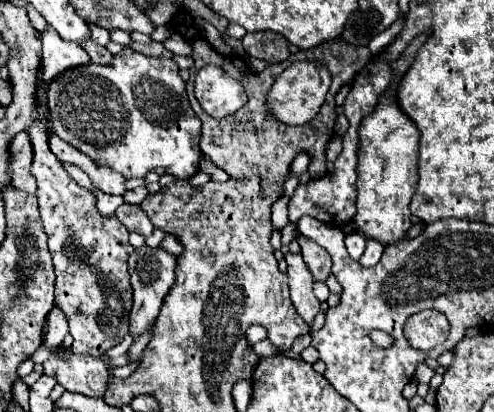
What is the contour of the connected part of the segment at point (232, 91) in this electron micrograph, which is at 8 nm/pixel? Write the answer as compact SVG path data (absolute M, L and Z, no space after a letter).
M206 65L196 75L196 99L208 115L222 119L246 103L246 93L240 81L232 79L224 69Z

